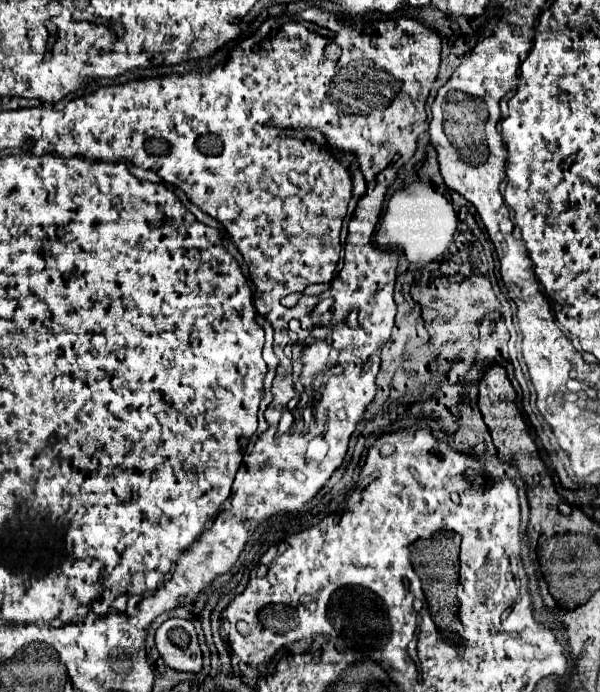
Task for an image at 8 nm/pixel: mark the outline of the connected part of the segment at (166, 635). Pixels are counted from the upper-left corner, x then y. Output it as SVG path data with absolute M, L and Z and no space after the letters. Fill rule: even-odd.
M168 618L156 630L156 648L164 662L180 672L200 672L202 652L194 624L182 618Z

